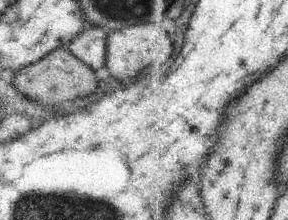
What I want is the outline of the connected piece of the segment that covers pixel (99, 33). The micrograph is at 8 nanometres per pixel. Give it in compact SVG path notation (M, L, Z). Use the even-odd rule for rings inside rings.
M101 26L86 28L77 40L65 47L70 55L85 63L91 70L103 68L106 63L106 38L109 32Z

